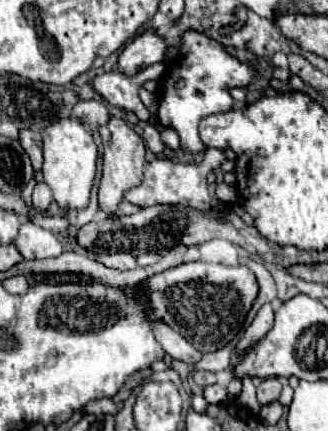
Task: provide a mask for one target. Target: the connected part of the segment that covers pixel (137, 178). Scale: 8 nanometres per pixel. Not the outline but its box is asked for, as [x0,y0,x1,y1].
[98,117,146,217]

